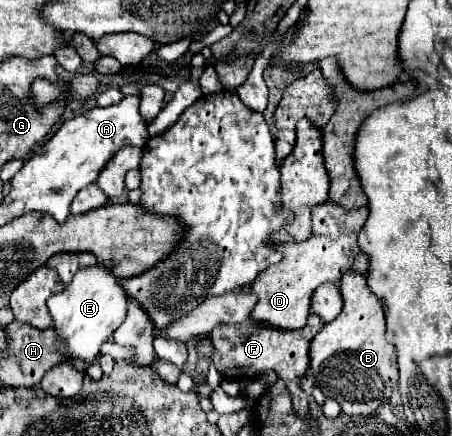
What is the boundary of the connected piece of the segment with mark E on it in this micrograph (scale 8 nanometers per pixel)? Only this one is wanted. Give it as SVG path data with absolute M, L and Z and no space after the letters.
M94 264L80 268L66 286L66 290L48 298L48 310L54 318L54 328L62 342L66 342L66 350L70 352L70 362L88 362L92 364L100 354L100 346L112 336L112 332L124 322L128 312L128 294L120 284L120 278L114 274L110 266Z

